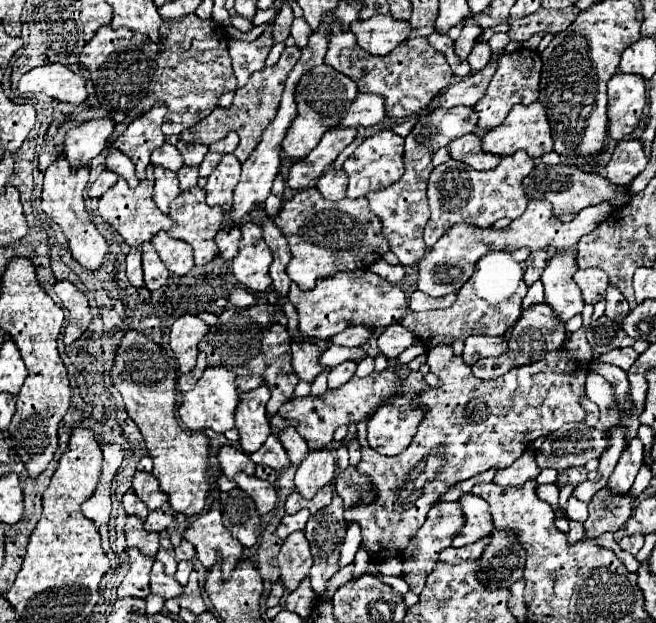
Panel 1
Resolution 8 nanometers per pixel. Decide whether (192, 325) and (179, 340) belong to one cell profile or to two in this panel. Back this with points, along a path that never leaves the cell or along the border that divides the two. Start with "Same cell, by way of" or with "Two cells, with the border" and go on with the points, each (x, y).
Same cell, by way of (183, 332)

